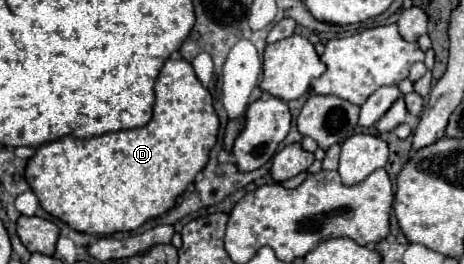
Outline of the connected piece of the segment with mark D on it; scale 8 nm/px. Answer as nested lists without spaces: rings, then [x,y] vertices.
[[[168,60],[158,78],[156,78],[156,86],[154,86],[154,94],[156,94],[156,100],[154,100],[154,118],[142,126],[142,128],[134,128],[134,130],[120,130],[120,132],[108,132],[108,134],[102,134],[102,136],[94,136],[94,138],[86,138],[86,140],[80,140],[80,138],[74,138],[74,136],[64,136],[64,138],[58,138],[54,142],[48,142],[48,144],[42,144],[36,148],[36,154],[28,160],[26,164],[26,182],[30,184],[32,192],[38,196],[40,200],[40,206],[54,218],[66,222],[70,228],[78,230],[78,232],[84,232],[84,234],[100,234],[100,236],[108,236],[108,234],[114,234],[114,232],[130,232],[130,230],[136,230],[138,226],[142,226],[148,218],[156,218],[160,214],[166,214],[168,210],[174,208],[176,204],[176,198],[194,182],[196,174],[206,166],[208,162],[208,152],[210,148],[216,144],[216,136],[218,136],[218,116],[214,112],[214,106],[212,106],[212,96],[210,92],[200,84],[200,80],[196,78],[194,70],[192,70],[192,64],[186,62],[186,60]]]

